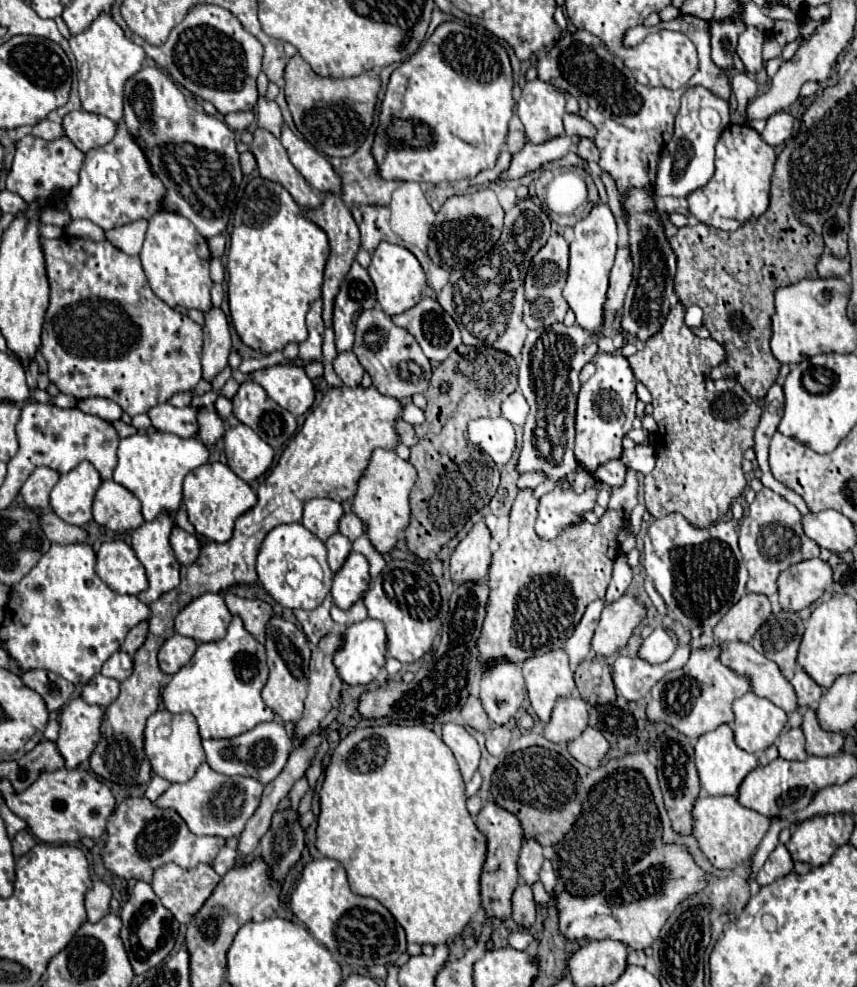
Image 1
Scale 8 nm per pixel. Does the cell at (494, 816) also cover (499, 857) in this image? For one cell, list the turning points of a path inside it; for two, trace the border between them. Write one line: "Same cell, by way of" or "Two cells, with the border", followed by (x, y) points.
Same cell, by way of (504, 819)

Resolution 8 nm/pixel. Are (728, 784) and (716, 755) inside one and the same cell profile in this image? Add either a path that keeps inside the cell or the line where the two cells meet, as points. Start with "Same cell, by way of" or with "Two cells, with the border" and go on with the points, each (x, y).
Same cell, by way of (724, 770)

